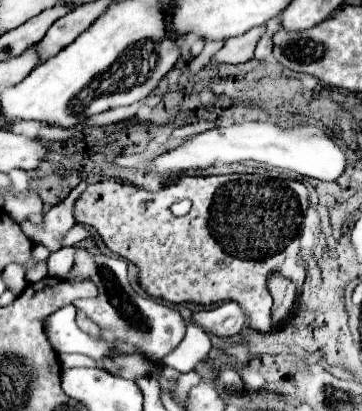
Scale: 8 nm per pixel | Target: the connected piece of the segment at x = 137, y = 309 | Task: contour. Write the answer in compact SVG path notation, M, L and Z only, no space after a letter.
M78 247L76 249L76 265L74 271L82 275L84 279L90 279L98 287L98 297L78 303L76 307L84 311L98 327L104 331L110 331L114 339L130 343L138 347L144 355L150 355L150 359L164 359L168 353L172 353L178 343L184 337L184 321L178 311L150 299L142 297L132 289L126 277L126 261L124 259L114 259L102 253L88 253L86 249Z

